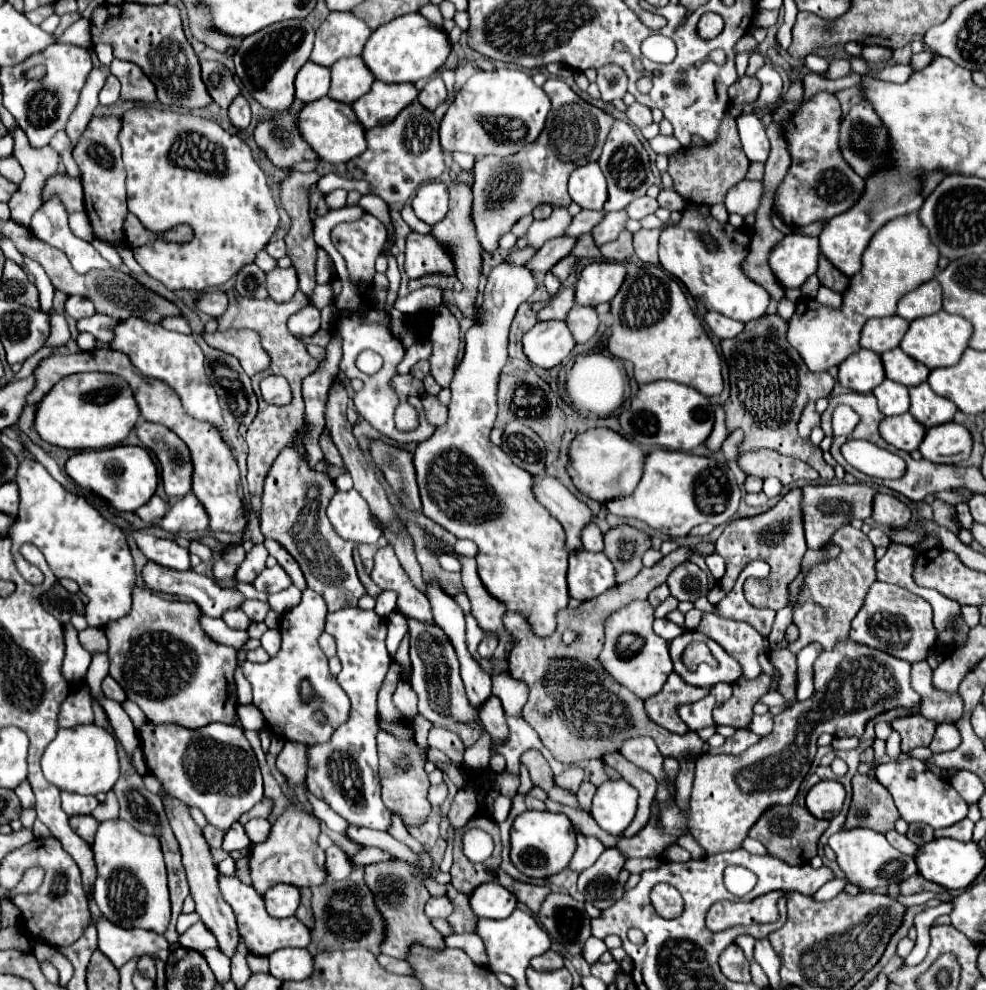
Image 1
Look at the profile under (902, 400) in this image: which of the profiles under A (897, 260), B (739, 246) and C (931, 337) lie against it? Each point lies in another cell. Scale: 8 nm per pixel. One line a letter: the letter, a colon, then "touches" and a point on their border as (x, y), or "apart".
A: apart
B: apart
C: apart

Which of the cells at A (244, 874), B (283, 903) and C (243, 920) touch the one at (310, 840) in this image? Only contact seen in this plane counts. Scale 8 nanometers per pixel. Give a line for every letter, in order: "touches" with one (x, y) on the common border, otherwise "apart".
A: touches (250, 868)
B: touches (281, 882)
C: touches (256, 890)

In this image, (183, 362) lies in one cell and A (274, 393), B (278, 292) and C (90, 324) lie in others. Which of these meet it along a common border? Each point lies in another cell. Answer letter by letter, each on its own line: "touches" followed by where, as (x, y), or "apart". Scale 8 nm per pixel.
A: apart
B: apart
C: touches (113, 333)

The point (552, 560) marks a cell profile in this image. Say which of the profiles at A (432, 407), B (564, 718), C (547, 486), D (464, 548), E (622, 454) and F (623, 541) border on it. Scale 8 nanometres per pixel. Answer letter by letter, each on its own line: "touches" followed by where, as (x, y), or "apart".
A: touches (446, 419)
B: touches (529, 624)
C: touches (550, 514)
D: touches (474, 544)
E: apart
F: apart

